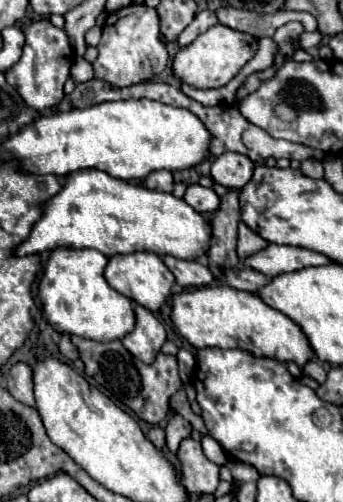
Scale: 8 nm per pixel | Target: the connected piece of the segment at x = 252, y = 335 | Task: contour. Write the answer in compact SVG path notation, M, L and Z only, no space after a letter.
M220 283L172 293L170 303L170 319L174 327L196 349L238 347L256 353L256 357L274 357L286 363L296 361L300 367L312 359L312 349L308 349L308 341L304 341L304 333L300 333L284 313L276 313L276 309L264 305L254 293L238 291Z

